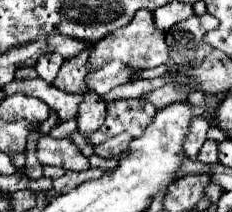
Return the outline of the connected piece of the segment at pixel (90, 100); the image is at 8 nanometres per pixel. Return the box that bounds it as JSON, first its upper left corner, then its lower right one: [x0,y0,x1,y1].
[78,92,106,144]

